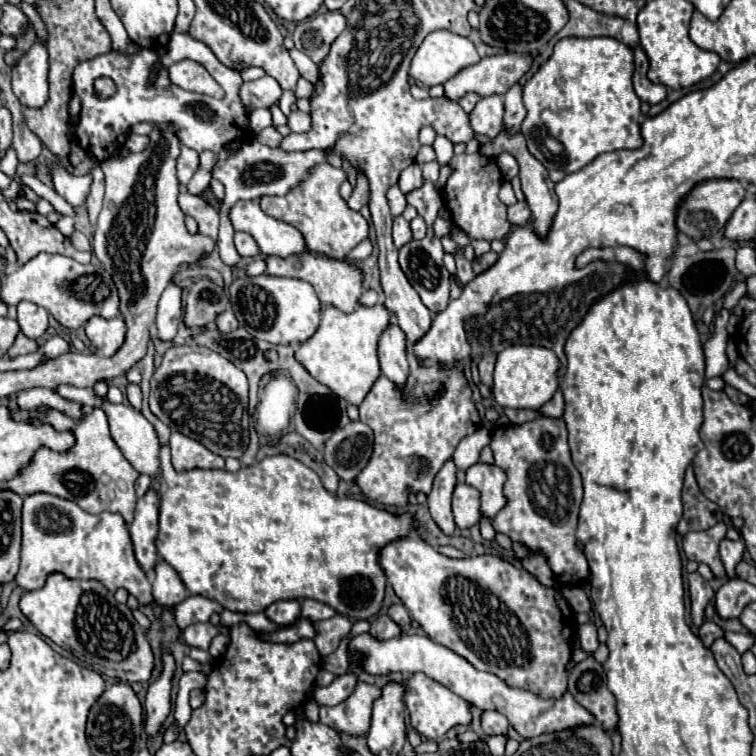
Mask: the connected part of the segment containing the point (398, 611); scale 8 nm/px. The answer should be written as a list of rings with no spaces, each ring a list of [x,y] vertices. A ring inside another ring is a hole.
[[[393,604],[391,608],[389,608],[389,612],[387,612],[399,626],[409,626],[411,624],[411,618],[409,618],[409,612],[407,612],[407,608],[403,606],[403,604]]]

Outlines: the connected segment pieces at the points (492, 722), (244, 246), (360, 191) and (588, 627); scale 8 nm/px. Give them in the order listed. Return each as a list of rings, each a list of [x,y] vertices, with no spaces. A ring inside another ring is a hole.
[[[483,712],[481,726],[483,726],[483,732],[491,734],[491,736],[495,736],[495,734],[503,734],[505,736],[507,730],[509,730],[509,722],[499,712]]]
[[[235,232],[235,248],[241,256],[257,256],[259,254],[257,242],[253,240],[253,236],[249,236],[245,232]]]
[[[359,176],[355,190],[353,190],[351,198],[347,200],[347,206],[351,210],[357,210],[359,212],[363,206],[367,206],[367,202],[369,202],[369,186],[367,186],[367,180],[363,176]]]
[[[585,624],[585,626],[581,626],[579,628],[579,638],[581,638],[581,650],[585,650],[585,652],[595,652],[595,648],[599,646],[599,642],[597,642],[597,634],[595,634],[597,630],[595,630],[595,626],[593,624]]]

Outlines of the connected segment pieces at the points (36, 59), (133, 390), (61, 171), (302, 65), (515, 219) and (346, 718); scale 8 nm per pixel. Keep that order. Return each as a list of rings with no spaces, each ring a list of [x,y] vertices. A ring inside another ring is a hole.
[[[34,44],[13,68],[13,92],[23,106],[43,106],[47,100],[48,53],[44,44]]]
[[[129,384],[127,386],[127,400],[135,410],[141,408],[141,388],[139,388],[139,384]]]
[[[55,166],[51,170],[51,174],[55,180],[57,194],[61,194],[71,206],[79,206],[85,202],[85,198],[89,194],[91,176],[73,176],[63,166]]]
[[[293,48],[291,50],[291,58],[293,58],[299,74],[305,80],[309,80],[311,84],[315,84],[319,80],[319,68],[317,68],[317,64],[313,64],[313,60],[309,60],[309,56],[305,56],[303,52],[299,52],[297,48]]]
[[[517,202],[517,204],[509,206],[509,208],[507,208],[507,220],[509,220],[513,226],[519,226],[519,224],[525,224],[527,220],[531,220],[529,204],[527,204],[527,202]]]
[[[359,682],[355,692],[337,706],[321,708],[321,722],[331,726],[337,732],[345,732],[349,736],[363,736],[369,732],[373,700],[381,696],[381,690],[373,684]]]

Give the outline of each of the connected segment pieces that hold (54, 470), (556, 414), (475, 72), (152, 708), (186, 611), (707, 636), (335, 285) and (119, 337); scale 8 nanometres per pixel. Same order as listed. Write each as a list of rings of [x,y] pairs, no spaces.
[[[93,408],[93,412],[87,414],[83,422],[73,422],[73,418],[63,416],[59,410],[49,410],[43,420],[49,422],[55,430],[67,430],[67,428],[73,430],[77,438],[75,446],[65,454],[57,454],[49,448],[39,448],[31,464],[25,470],[21,470],[21,474],[15,476],[13,480],[3,482],[1,488],[9,488],[21,496],[35,492],[55,494],[59,498],[75,502],[77,506],[81,506],[85,512],[91,514],[99,514],[105,510],[117,512],[123,516],[125,524],[131,524],[137,504],[133,484],[139,478],[139,472],[127,462],[127,458],[113,442],[105,412],[101,408]]]
[[[557,392],[547,404],[543,404],[539,410],[539,416],[549,416],[549,418],[561,418],[563,416],[563,396]]]
[[[503,52],[503,54],[493,54],[481,58],[477,64],[471,64],[463,70],[459,70],[453,78],[449,78],[445,86],[445,96],[453,102],[457,102],[461,96],[467,92],[477,92],[479,96],[493,96],[493,94],[505,94],[523,74],[531,70],[535,62],[535,54],[519,54],[519,52]]]
[[[165,646],[161,648],[161,656],[163,656],[163,672],[157,678],[157,682],[153,682],[147,688],[145,696],[145,712],[147,712],[145,732],[149,738],[161,732],[161,726],[171,712],[171,678],[175,672],[175,658],[171,650]]]
[[[189,596],[187,600],[183,600],[173,608],[175,620],[181,630],[195,622],[207,622],[213,612],[221,612],[221,610],[223,608],[215,600],[209,600],[203,596]]]
[[[703,622],[701,630],[699,630],[699,638],[703,640],[705,646],[711,646],[713,640],[717,640],[721,636],[725,636],[725,630],[719,624],[715,624],[715,622]]]
[[[293,254],[289,258],[277,258],[277,256],[269,256],[267,258],[267,272],[273,276],[287,276],[287,278],[297,278],[297,280],[305,280],[315,288],[317,298],[321,300],[323,306],[335,306],[337,310],[349,314],[353,312],[359,304],[359,296],[361,296],[361,272],[345,262],[327,258],[327,256],[313,256],[313,254]]]
[[[93,316],[93,320],[85,324],[85,334],[99,354],[113,356],[125,340],[125,322],[119,316],[109,320]]]

